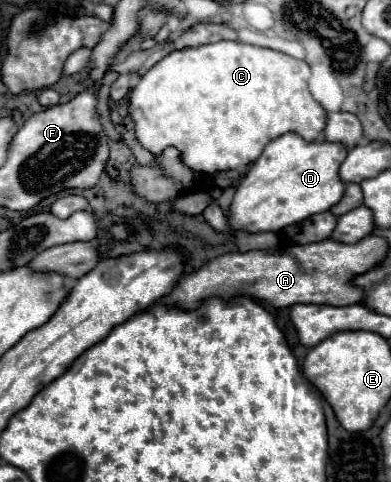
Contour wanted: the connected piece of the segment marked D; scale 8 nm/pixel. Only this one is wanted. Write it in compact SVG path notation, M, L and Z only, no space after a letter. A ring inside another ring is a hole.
M285 133L271 141L235 189L229 215L231 231L279 231L287 225L305 221L311 215L329 211L343 199L345 183L339 179L339 167L347 157L347 151L349 149L343 143L309 143L297 133Z

